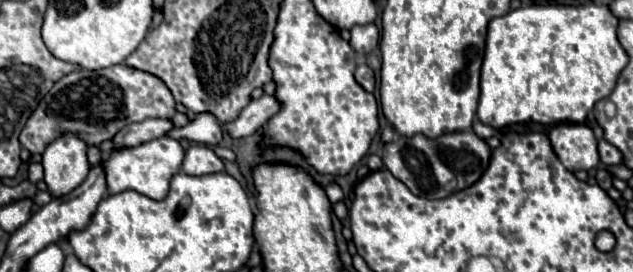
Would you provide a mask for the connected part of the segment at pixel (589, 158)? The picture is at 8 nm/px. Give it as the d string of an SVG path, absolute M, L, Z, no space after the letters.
M557 124L549 132L551 148L569 172L599 166L597 140L585 124Z

